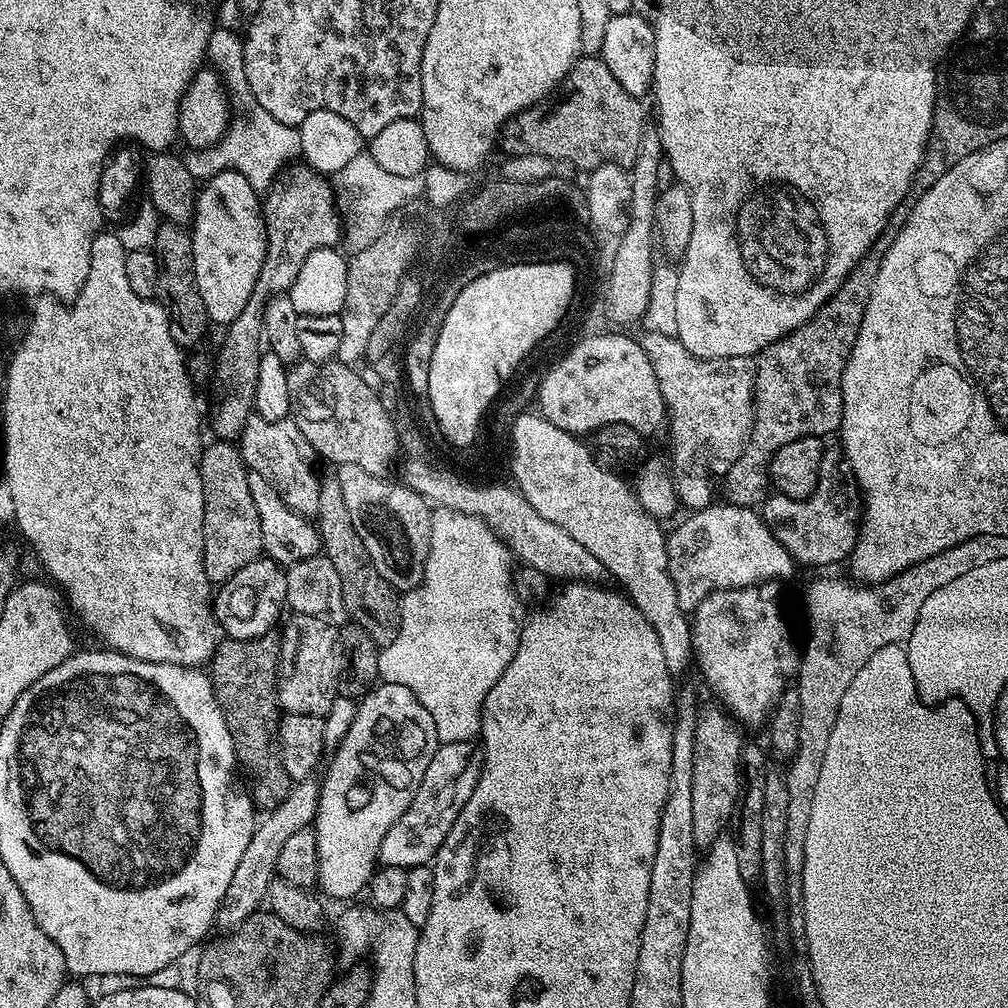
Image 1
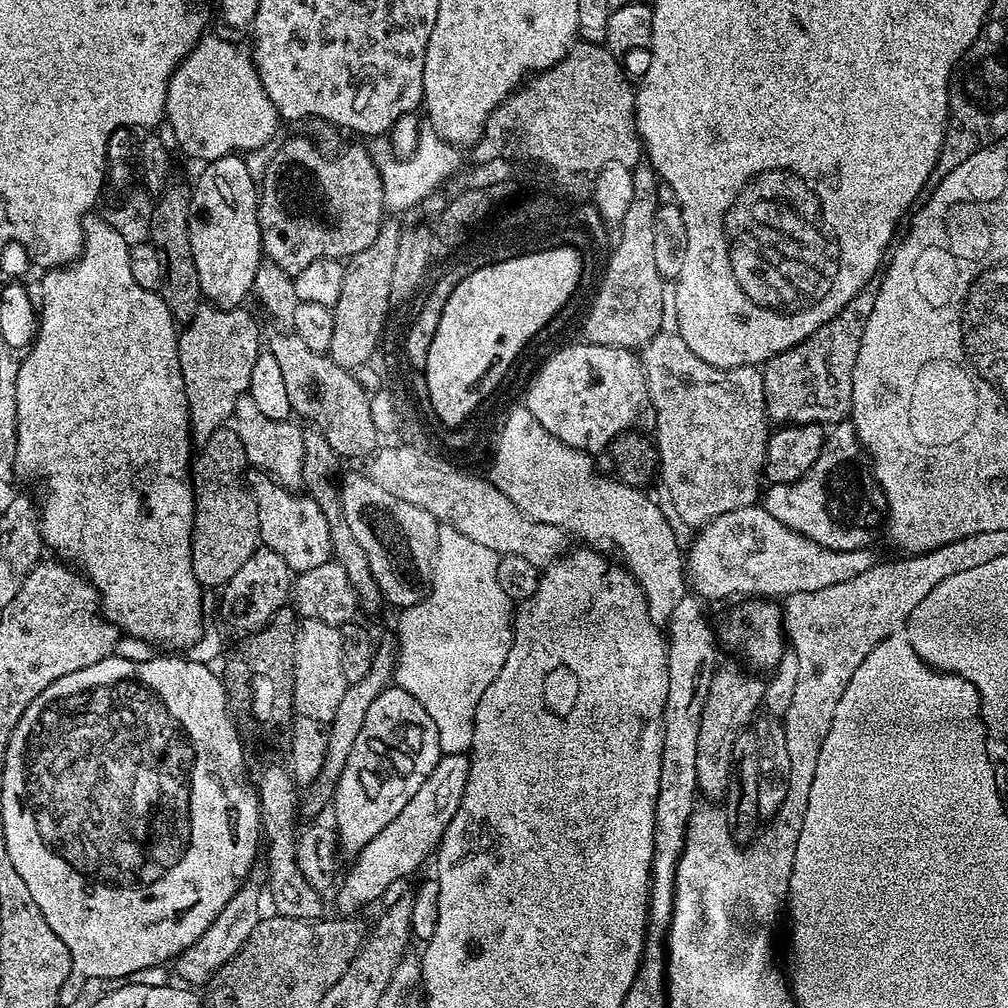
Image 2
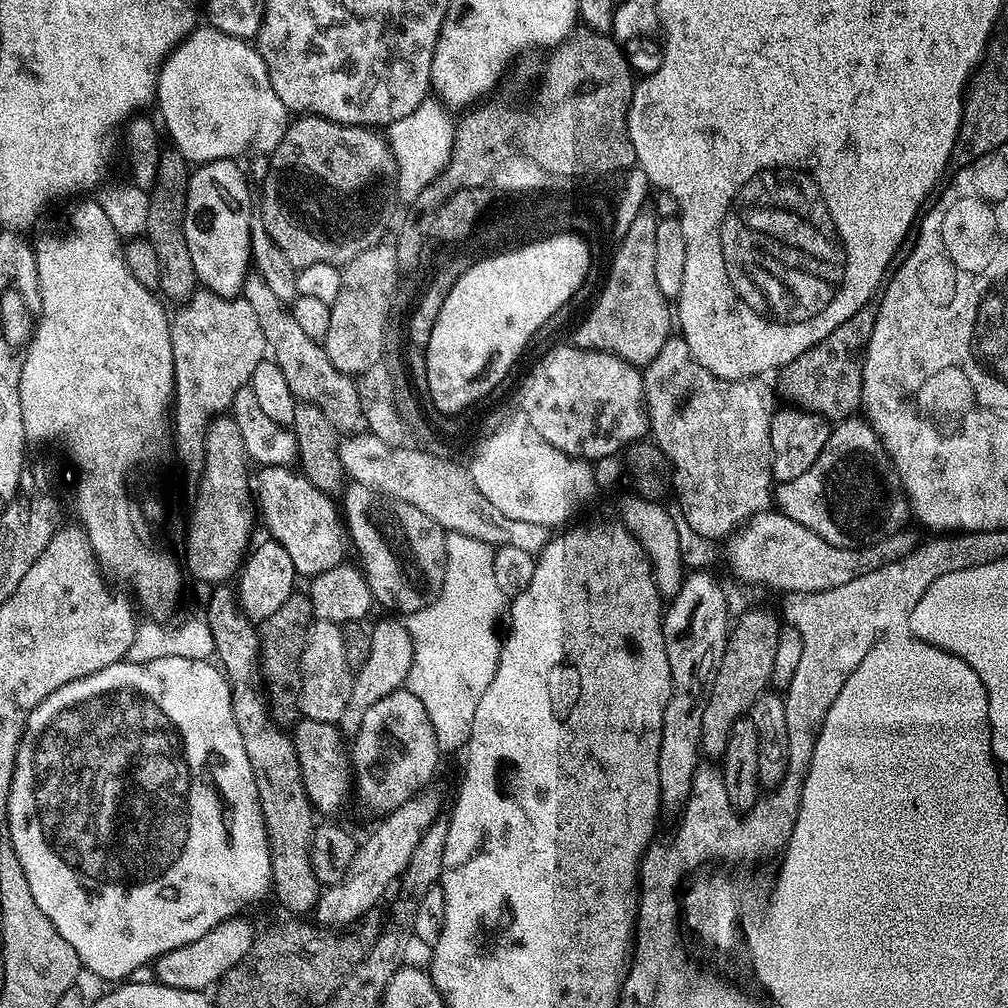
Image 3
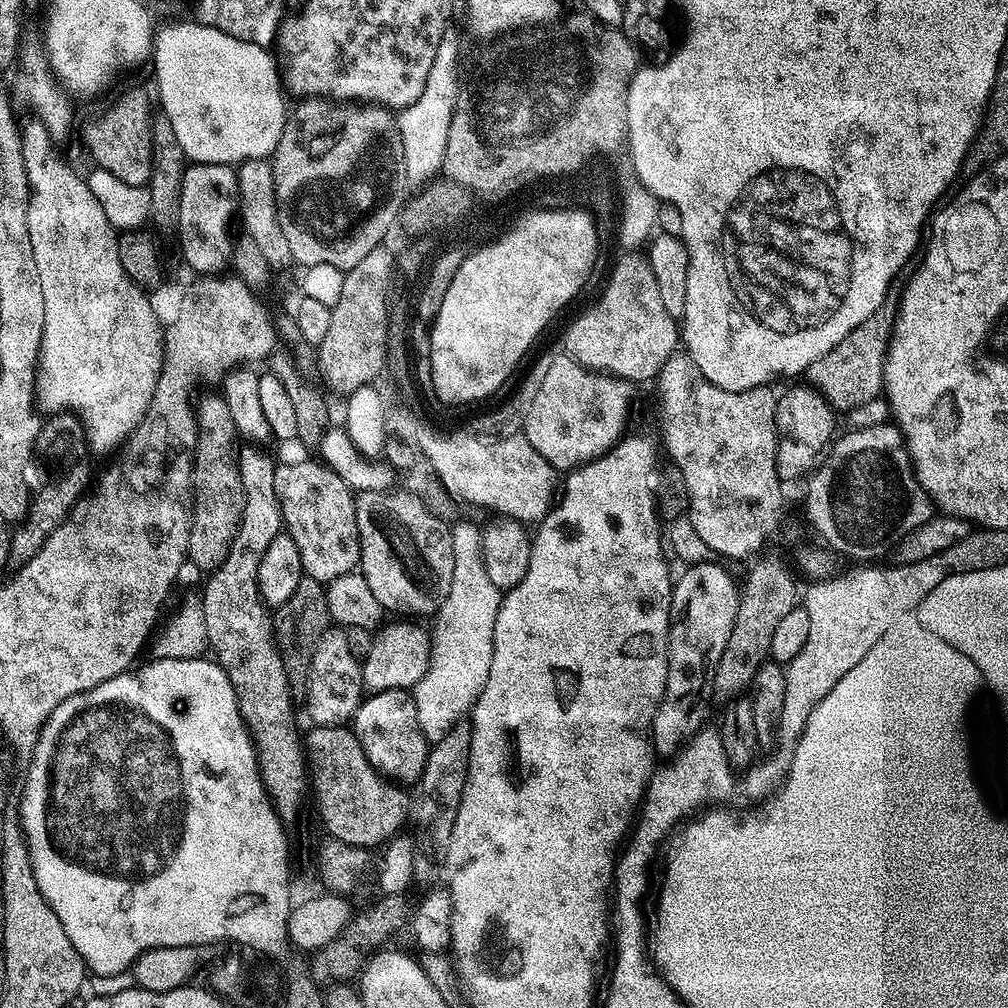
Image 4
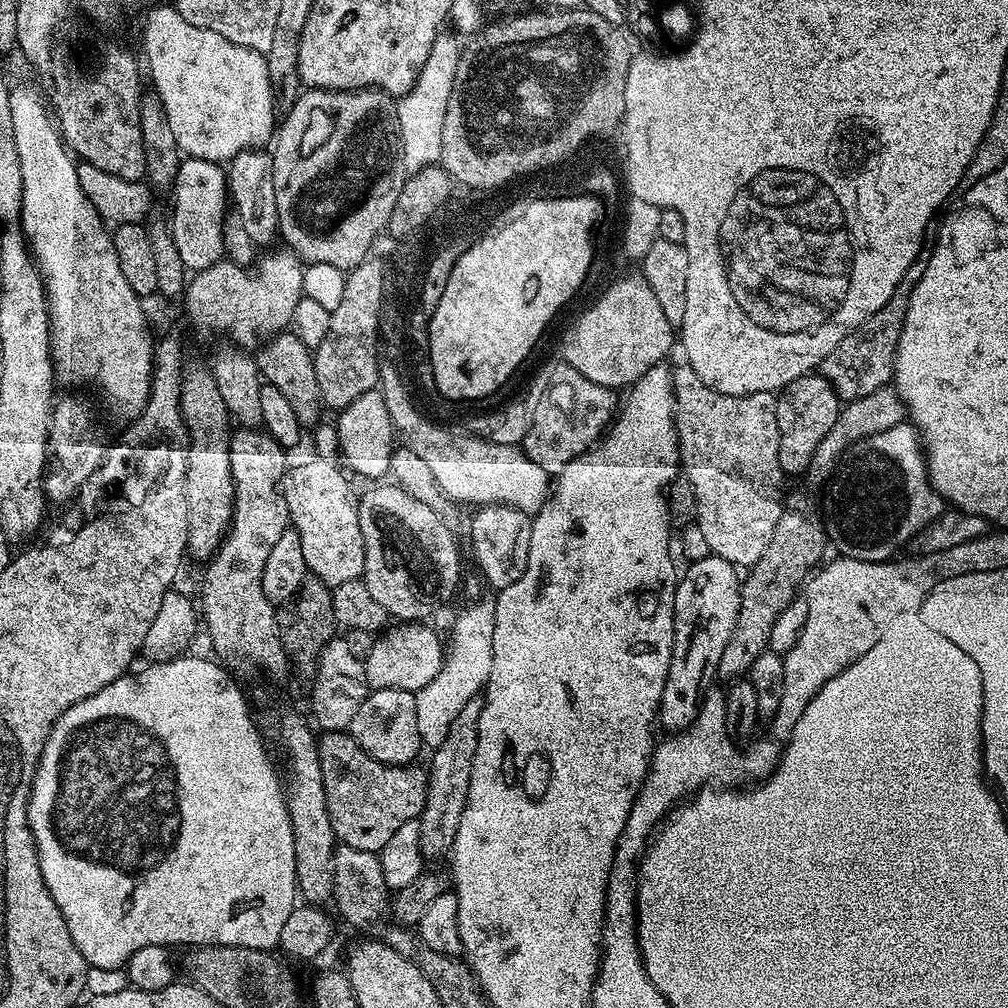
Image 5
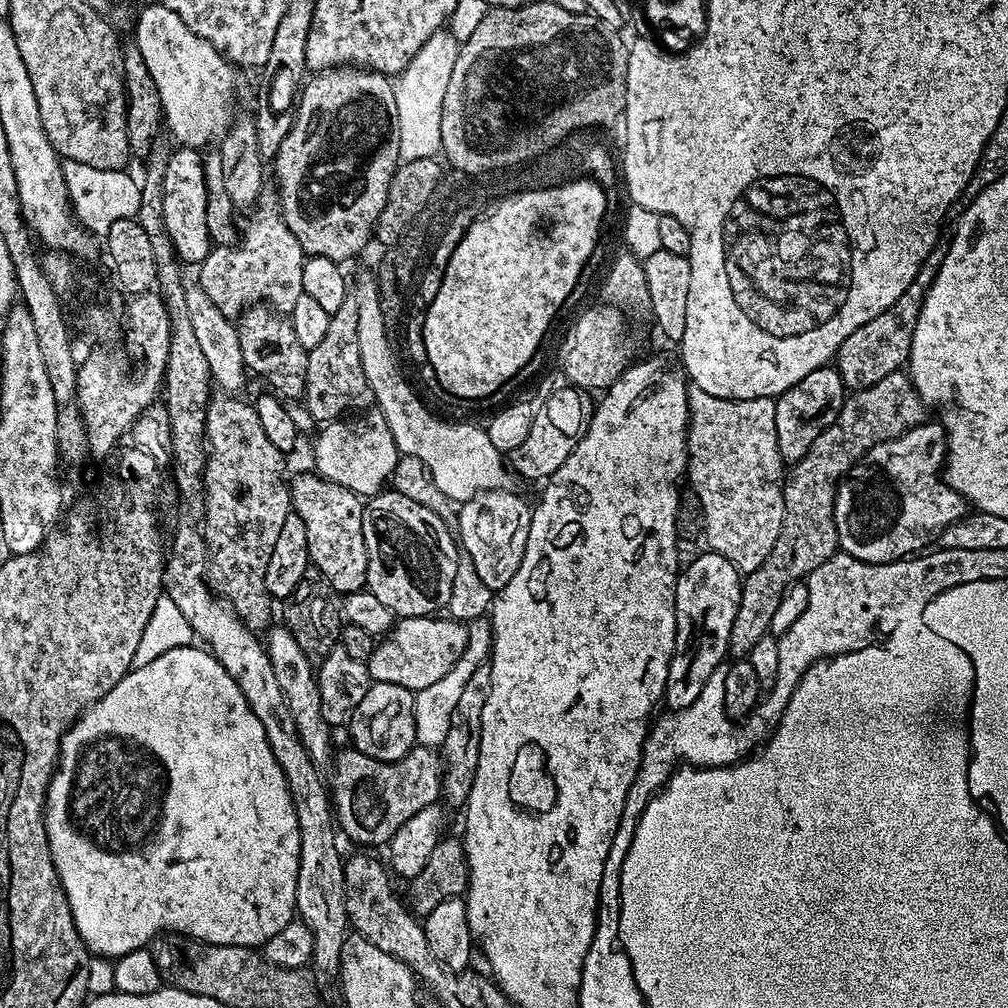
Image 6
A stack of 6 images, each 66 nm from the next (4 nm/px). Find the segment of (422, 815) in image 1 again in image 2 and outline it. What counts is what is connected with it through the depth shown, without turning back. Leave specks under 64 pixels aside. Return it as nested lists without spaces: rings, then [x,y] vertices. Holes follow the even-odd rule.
[[[465,754],[441,755],[440,761],[430,770],[430,778],[422,782],[418,794],[406,802],[402,814],[389,822],[384,830],[374,834],[362,851],[355,853],[356,865],[348,872],[344,881],[339,881],[336,892],[336,904],[341,913],[356,914],[359,908],[379,901],[383,897],[386,886],[390,882],[408,880],[411,872],[416,871],[440,847],[446,826],[450,826],[450,818],[458,814],[458,806],[462,802],[462,794],[466,790],[466,782],[470,776],[470,759]]]

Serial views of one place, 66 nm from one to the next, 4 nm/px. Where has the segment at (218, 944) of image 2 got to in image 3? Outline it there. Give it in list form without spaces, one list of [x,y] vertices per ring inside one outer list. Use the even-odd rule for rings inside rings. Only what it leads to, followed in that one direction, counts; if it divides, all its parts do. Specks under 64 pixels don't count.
[[[243,915],[231,916],[229,920],[218,922],[214,930],[202,934],[198,942],[190,942],[186,946],[178,946],[178,950],[170,950],[162,954],[154,962],[154,980],[157,984],[165,984],[178,990],[190,990],[191,992],[204,992],[220,983],[220,979],[250,950],[252,941],[256,939],[257,929],[252,929],[252,924],[244,920]]]

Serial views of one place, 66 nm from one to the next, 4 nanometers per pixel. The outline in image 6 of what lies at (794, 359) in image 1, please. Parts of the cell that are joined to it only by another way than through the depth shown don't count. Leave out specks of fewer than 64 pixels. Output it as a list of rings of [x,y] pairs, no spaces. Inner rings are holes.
[[[943,251],[931,252],[924,265],[918,270],[914,282],[906,290],[906,294],[902,294],[902,298],[898,298],[894,306],[878,314],[878,318],[870,318],[866,326],[858,326],[858,330],[854,330],[854,334],[850,334],[846,342],[842,342],[834,357],[834,367],[842,378],[845,389],[855,390],[874,386],[874,382],[882,382],[886,374],[903,369],[907,365],[910,342],[914,338],[914,326],[918,322],[918,314],[922,310],[922,302],[928,293],[928,287],[932,285],[938,274],[943,257]]]

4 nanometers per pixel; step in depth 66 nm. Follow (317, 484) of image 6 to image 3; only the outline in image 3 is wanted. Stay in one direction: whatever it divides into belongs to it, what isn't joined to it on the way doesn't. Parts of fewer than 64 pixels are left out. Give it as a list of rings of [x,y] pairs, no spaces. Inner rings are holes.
[[[270,466],[261,467],[260,473],[254,476],[254,504],[258,509],[258,516],[264,519],[264,524],[268,527],[267,535],[273,540],[277,540],[290,554],[290,562],[294,562],[294,570],[301,577],[311,578],[330,570],[334,566],[345,563],[344,544],[346,548],[346,532],[342,527],[342,516],[338,511],[338,504],[332,501],[333,497],[327,492],[323,492],[310,482],[303,472],[295,467]]]

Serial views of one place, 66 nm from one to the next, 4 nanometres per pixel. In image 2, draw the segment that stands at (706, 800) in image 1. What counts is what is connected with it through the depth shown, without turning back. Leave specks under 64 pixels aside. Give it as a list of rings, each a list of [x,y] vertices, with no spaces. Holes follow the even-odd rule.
[[[732,664],[725,668],[723,665],[712,675],[710,690],[702,706],[702,722],[698,726],[698,792],[701,797],[716,800],[712,802],[723,801],[733,773],[734,741],[753,723],[758,712],[756,707],[761,707],[764,698],[765,681],[744,672],[736,672]]]

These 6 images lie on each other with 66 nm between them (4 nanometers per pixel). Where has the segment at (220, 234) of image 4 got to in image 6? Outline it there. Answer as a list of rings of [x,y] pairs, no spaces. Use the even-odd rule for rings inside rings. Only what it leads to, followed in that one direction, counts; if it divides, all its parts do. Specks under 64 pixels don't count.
[[[177,147],[173,151],[170,162],[166,162],[162,218],[166,222],[168,237],[172,240],[177,257],[185,265],[199,265],[213,251],[214,245],[206,224],[207,202],[208,191],[201,153],[195,148]]]

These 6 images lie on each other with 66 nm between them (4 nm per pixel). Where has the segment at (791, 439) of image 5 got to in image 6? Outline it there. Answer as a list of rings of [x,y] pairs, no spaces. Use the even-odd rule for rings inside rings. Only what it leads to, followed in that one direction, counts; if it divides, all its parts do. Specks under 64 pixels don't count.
[[[825,366],[810,370],[802,382],[790,386],[781,396],[775,397],[774,430],[778,430],[780,457],[789,465],[796,464],[814,446],[814,438],[826,430],[838,418],[846,399],[846,389],[835,367]]]

